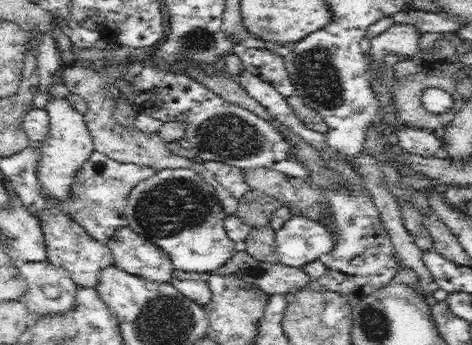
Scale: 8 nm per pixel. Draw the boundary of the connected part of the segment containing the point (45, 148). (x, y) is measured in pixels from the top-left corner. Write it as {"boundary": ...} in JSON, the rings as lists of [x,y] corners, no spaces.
{"boundary":[[[49,94],[49,100],[44,111],[48,113],[50,121],[50,134],[47,141],[39,144],[41,158],[39,158],[38,178],[43,193],[51,195],[63,204],[63,200],[69,195],[69,185],[84,161],[94,151],[94,144],[89,133],[84,116],[81,115],[71,104],[68,98],[53,98]]]}

